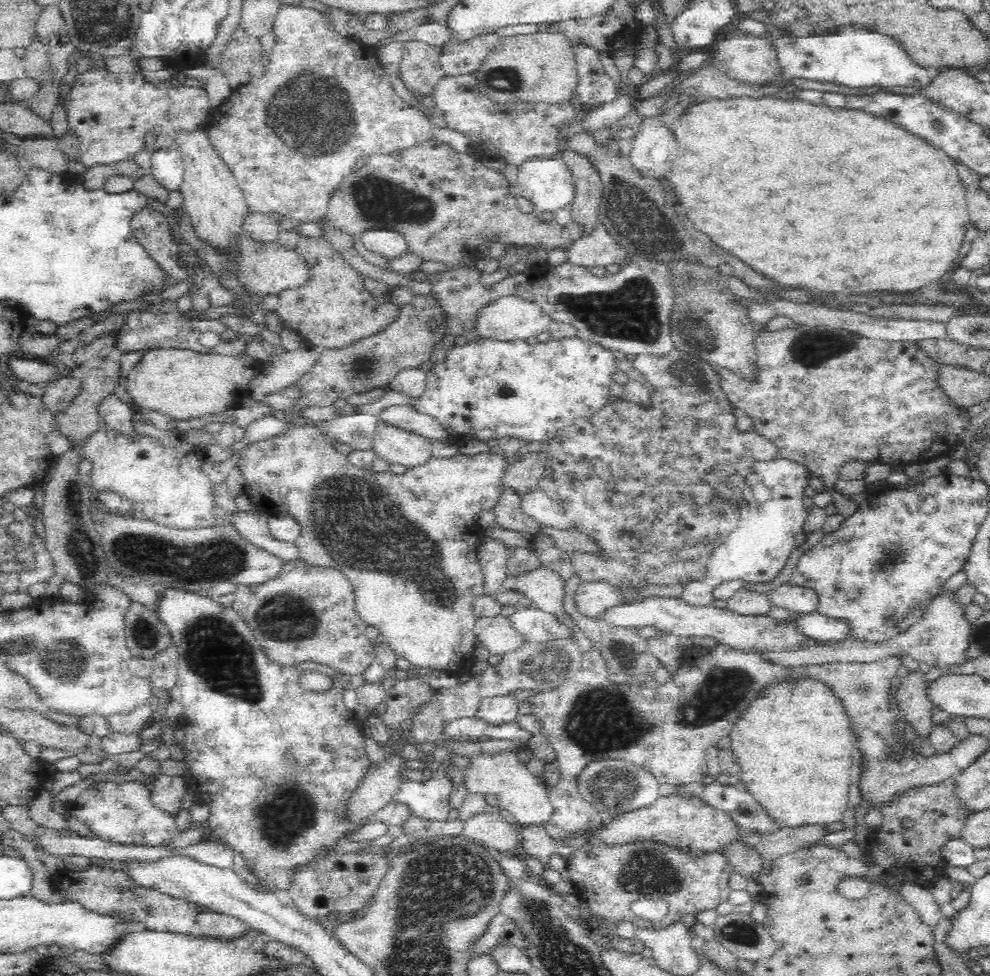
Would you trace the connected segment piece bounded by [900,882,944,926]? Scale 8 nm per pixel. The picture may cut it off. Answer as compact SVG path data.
M906 882L906 884L900 884L900 891L902 891L902 895L908 904L918 911L919 918L924 923L935 926L944 920L940 905L936 903L926 886Z

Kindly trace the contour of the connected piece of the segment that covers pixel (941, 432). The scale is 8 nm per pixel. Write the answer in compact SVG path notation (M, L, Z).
M801 324L796 328L782 328L782 330L774 330L770 332L764 325L756 327L755 335L753 336L757 358L754 364L757 364L756 378L746 380L728 369L718 368L713 366L721 378L720 387L723 393L727 396L727 402L732 402L735 408L742 410L748 418L752 418L752 422L756 424L756 432L762 436L772 439L778 446L778 457L788 460L800 461L806 465L808 470L820 478L825 486L829 488L831 484L838 479L838 470L848 462L848 460L858 460L858 462L873 462L902 469L902 466L908 464L924 464L931 459L946 457L951 454L964 442L964 436L970 430L970 422L972 416L968 414L968 410L956 405L954 399L941 388L939 379L941 378L941 366L939 363L930 358L925 352L922 352L915 343L908 340L890 341L882 339L871 339L870 337L862 336L860 333L850 332L844 328L834 328L832 325L810 325Z

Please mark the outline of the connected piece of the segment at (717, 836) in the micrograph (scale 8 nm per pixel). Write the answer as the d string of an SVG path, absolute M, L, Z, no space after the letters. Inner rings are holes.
M673 793L662 796L652 804L616 815L608 826L598 832L584 834L586 840L602 839L608 845L624 844L638 839L654 840L668 845L678 845L693 856L704 856L721 851L728 843L738 838L741 830L734 819L700 796L680 796Z

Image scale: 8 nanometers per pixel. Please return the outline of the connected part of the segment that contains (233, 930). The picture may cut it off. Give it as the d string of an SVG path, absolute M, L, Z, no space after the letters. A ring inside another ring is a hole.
M196 906L195 921L201 933L206 937L222 937L233 939L249 929L248 923L226 913L210 912L206 908Z

